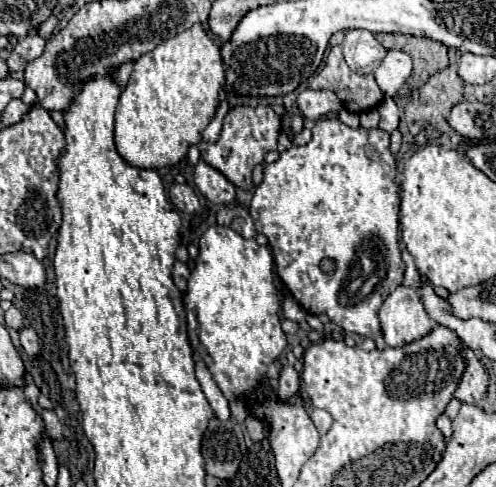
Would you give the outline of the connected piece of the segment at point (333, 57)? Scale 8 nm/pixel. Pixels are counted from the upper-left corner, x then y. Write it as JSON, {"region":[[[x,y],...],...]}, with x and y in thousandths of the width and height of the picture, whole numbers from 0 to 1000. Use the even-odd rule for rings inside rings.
{"region":[[[683,92],[667,97],[643,150],[623,158],[623,179],[675,187],[692,220],[716,236],[748,228],[772,207],[772,191],[756,170],[756,158],[712,150],[696,129]]]}

